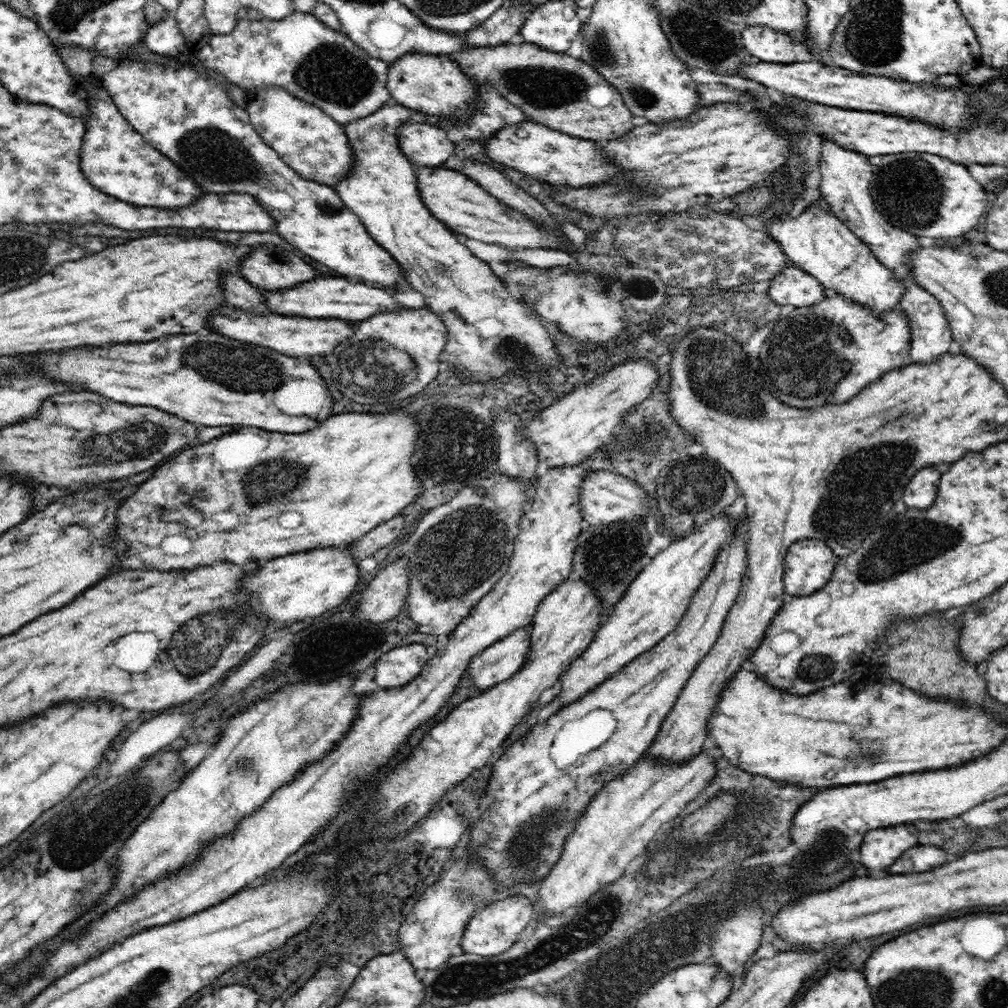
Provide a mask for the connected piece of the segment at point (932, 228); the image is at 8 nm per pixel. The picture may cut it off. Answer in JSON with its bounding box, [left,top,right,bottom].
[869,152,987,242]

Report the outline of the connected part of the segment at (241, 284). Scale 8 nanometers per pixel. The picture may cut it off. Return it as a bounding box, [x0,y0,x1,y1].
[222,276,271,316]

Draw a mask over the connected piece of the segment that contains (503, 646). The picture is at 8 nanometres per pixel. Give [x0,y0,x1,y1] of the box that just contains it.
[467,625,531,690]

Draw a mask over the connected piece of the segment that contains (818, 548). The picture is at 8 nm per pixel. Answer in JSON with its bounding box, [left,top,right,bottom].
[784,539,839,596]

